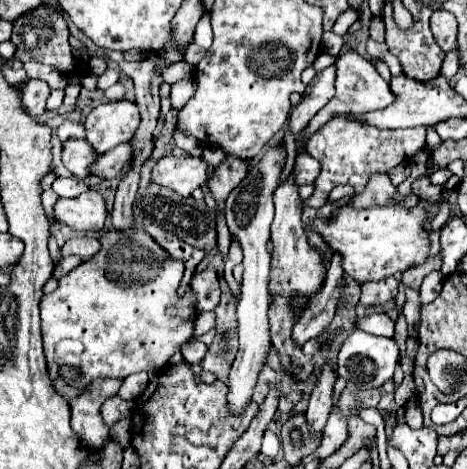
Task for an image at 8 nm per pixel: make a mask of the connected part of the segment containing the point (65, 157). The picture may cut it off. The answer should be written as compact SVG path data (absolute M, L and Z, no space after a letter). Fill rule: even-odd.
M62 141L62 163L78 179L88 177L88 169L96 157L88 141Z

